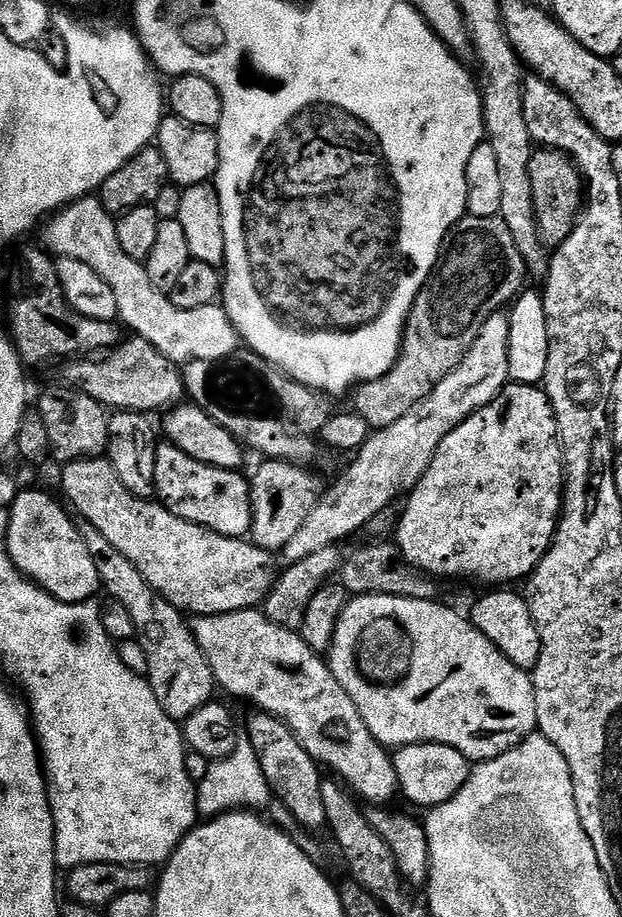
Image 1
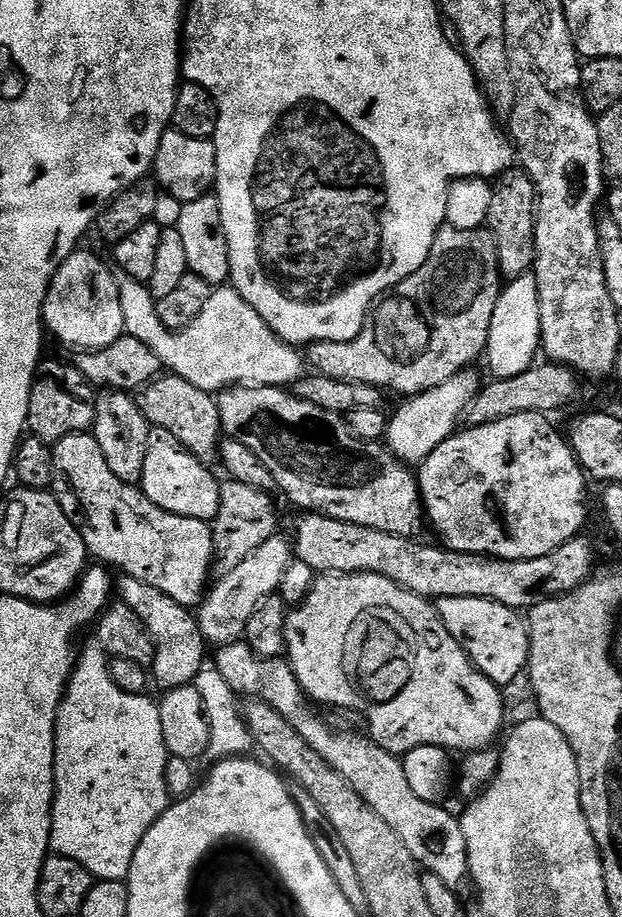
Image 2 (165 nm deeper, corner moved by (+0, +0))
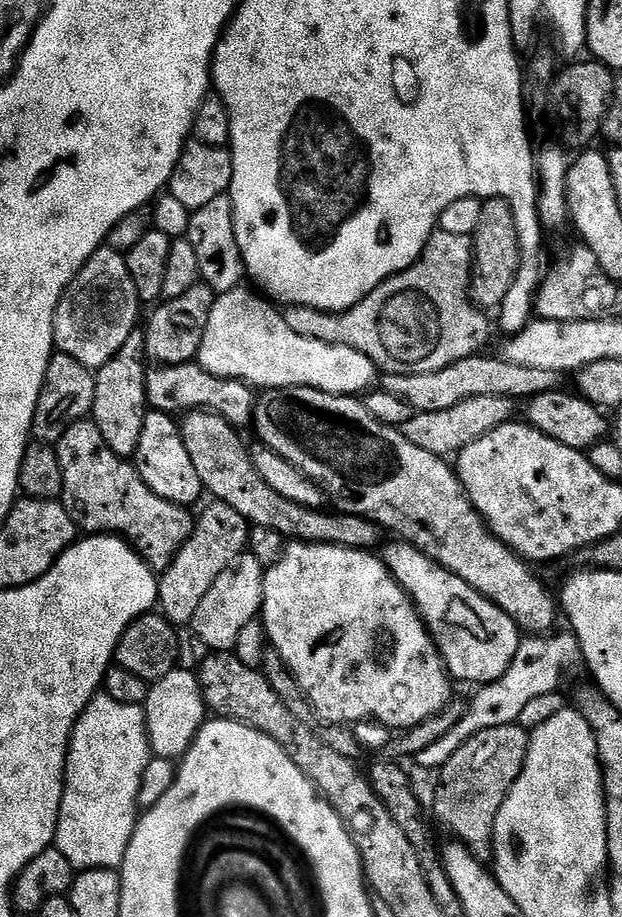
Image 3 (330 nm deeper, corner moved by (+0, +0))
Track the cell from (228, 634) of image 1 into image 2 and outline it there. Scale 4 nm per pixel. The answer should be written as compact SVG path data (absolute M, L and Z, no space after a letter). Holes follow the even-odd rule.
M246 642L221 644L215 649L215 652L216 666L233 691L241 697L255 698L274 706L274 710L278 710L278 714L282 714L282 718L286 718L286 722L290 722L290 726L294 726L294 730L298 730L298 734L302 734L302 738L306 738L308 745L314 750L318 750L318 754L322 754L322 758L326 758L326 762L330 762L330 766L334 766L334 770L338 770L338 774L342 774L342 778L346 778L346 782L350 782L350 786L354 786L354 790L358 790L358 794L371 806L374 814L378 814L378 818L382 818L386 822L386 826L390 826L390 830L394 830L394 834L398 834L398 838L402 838L402 842L406 842L406 850L410 850L410 854L419 866L427 873L438 876L453 890L459 889L458 886L463 881L464 883L467 881L469 860L466 854L466 838L462 834L459 819L455 815L451 816L444 806L426 802L422 798L418 798L418 794L414 794L414 790L410 790L410 782L406 782L403 759L397 753L380 748L375 740L367 735L364 737L359 736L356 732L339 732L338 729L331 728L315 712L317 709L314 707L313 701L304 691L303 684L297 678L296 672L287 659L279 656L262 657Z

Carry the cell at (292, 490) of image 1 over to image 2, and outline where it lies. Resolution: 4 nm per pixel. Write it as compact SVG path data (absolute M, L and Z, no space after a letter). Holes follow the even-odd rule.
M231 478L225 479L220 485L220 509L215 520L211 521L212 537L214 538L214 564L221 573L234 570L238 562L250 558L262 542L277 535L280 520L276 517L276 504L269 493L262 488L246 486L246 482L238 482Z

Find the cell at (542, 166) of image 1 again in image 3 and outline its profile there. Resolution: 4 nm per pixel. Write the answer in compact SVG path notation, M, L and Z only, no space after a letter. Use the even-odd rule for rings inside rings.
M485 200L482 203L482 214L472 236L472 277L468 283L468 295L473 304L481 310L499 309L501 302L506 298L510 286L516 281L516 272L520 268L520 239L514 226L512 206L504 200Z

